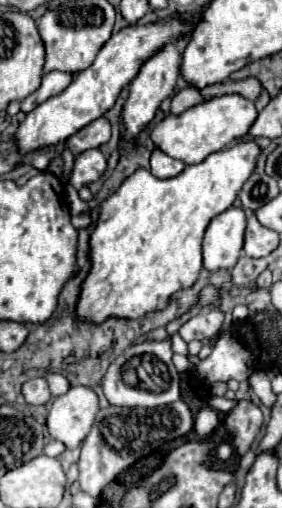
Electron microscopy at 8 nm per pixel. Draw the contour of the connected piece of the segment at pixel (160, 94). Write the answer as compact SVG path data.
M164 44L154 56L150 56L142 66L136 78L130 82L130 96L124 104L122 116L124 116L124 126L126 126L126 138L134 138L140 130L148 126L148 122L154 118L158 106L162 104L164 98L168 98L174 90L174 84L180 74L180 52L176 44Z

